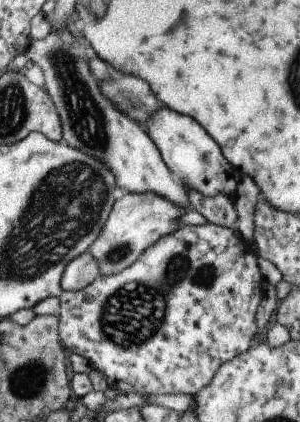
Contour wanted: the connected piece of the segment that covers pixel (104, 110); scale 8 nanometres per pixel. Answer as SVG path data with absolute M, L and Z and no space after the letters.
M66 27L54 29L42 39L30 37L27 50L23 53L28 64L41 67L44 75L42 87L52 100L60 120L64 142L94 159L114 175L114 183L130 193L154 193L168 199L172 205L188 211L188 197L180 182L171 176L158 149L143 128L112 107L108 99L100 95L100 83L89 71L88 60L91 50L83 36L73 36Z

